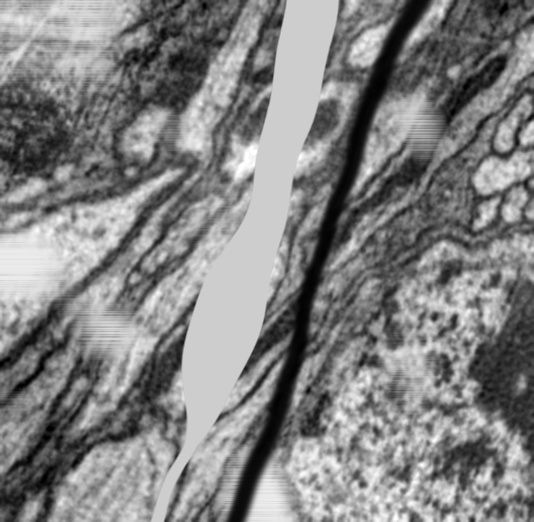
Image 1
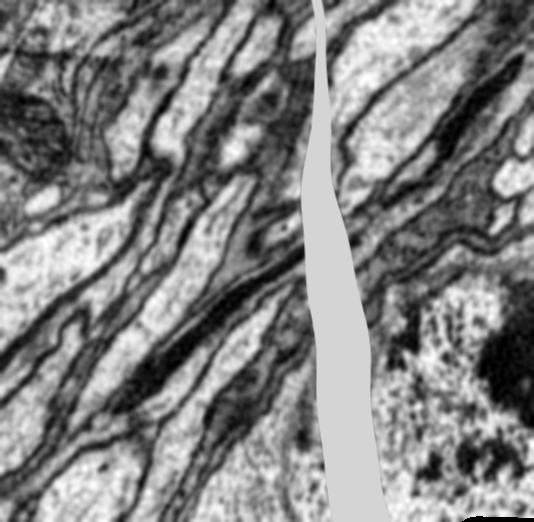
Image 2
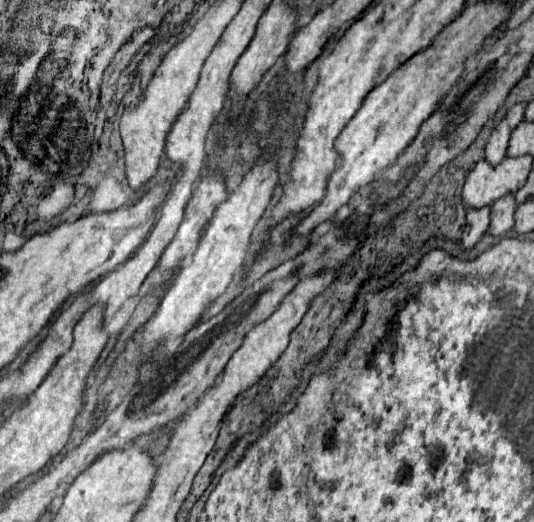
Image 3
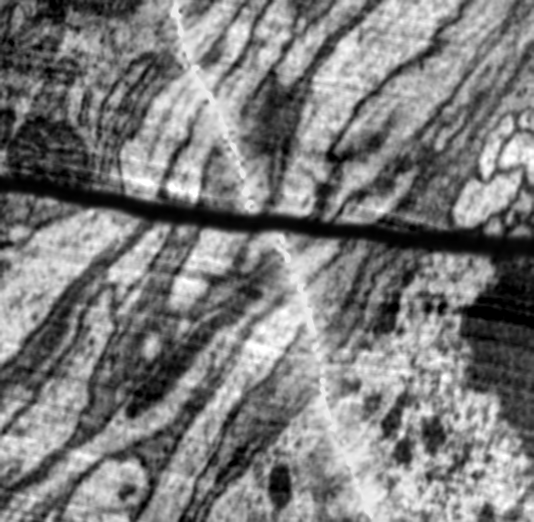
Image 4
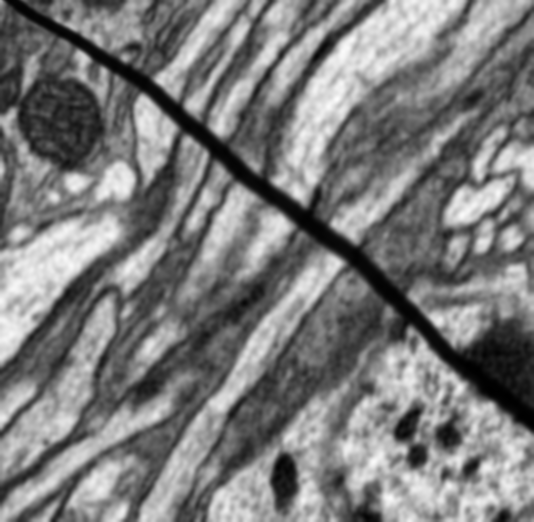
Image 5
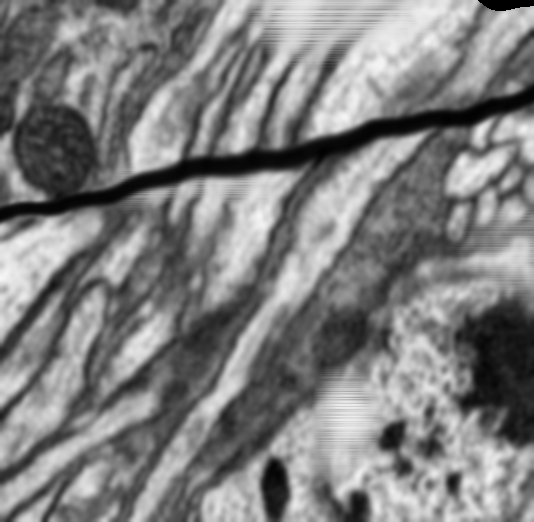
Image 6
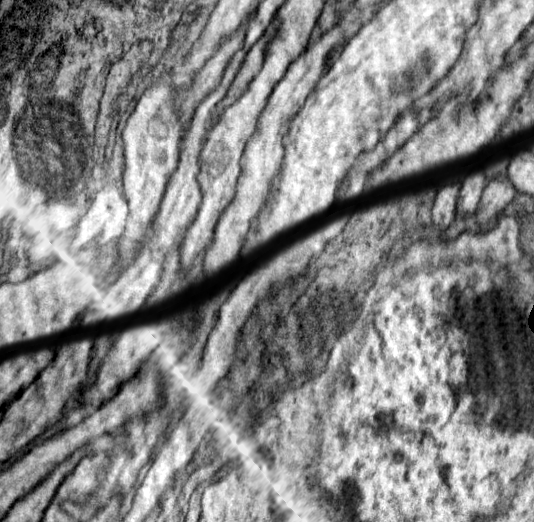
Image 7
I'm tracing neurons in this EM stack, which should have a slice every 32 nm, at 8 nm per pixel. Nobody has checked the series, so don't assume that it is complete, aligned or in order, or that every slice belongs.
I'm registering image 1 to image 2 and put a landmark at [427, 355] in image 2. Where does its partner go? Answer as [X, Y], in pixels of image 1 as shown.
[407, 354]

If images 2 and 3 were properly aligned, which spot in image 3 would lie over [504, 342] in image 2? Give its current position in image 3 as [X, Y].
[488, 344]

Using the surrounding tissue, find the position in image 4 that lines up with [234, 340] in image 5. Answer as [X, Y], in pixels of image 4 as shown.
[231, 341]

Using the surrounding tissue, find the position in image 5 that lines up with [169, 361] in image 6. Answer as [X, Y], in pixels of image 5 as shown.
[179, 363]

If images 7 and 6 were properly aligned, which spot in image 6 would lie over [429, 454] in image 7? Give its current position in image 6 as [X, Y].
[437, 464]

